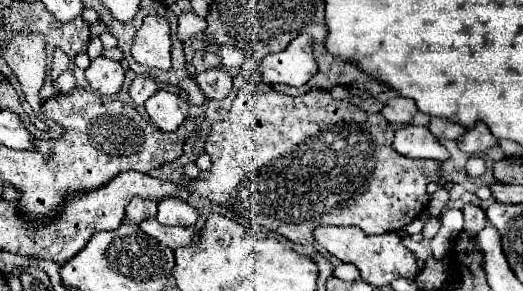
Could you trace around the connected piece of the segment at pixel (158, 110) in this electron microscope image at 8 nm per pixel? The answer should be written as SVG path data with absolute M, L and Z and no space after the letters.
M157 90L157 94L145 102L145 110L159 130L175 132L187 118L187 100L167 90Z

